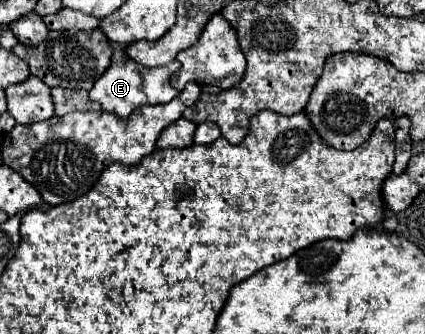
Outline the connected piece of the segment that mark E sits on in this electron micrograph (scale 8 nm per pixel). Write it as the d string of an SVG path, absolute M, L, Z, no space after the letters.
M131 59L123 63L113 63L93 85L89 97L101 103L103 111L115 113L119 117L129 117L141 105L159 105L169 103L179 95L177 89L171 87L171 71L167 67L145 67Z

